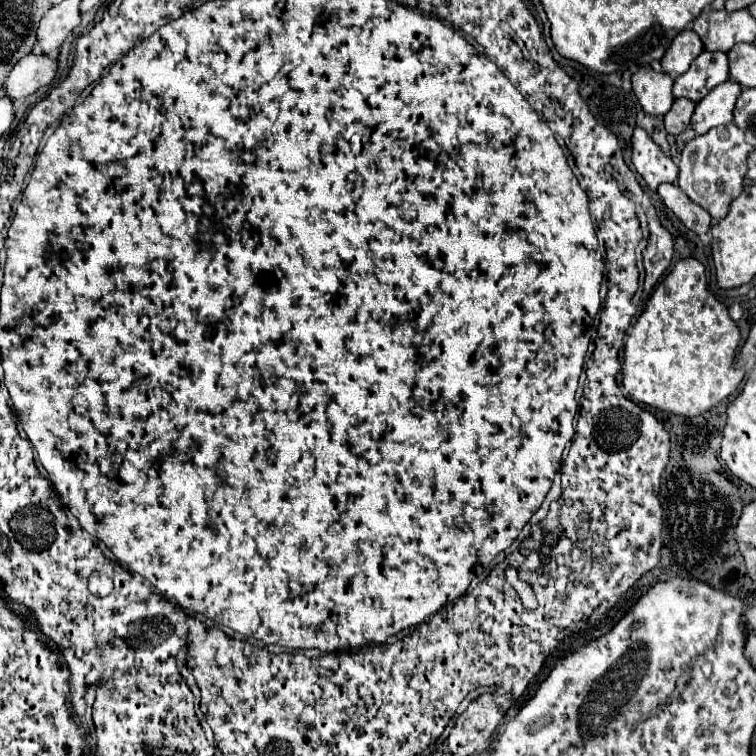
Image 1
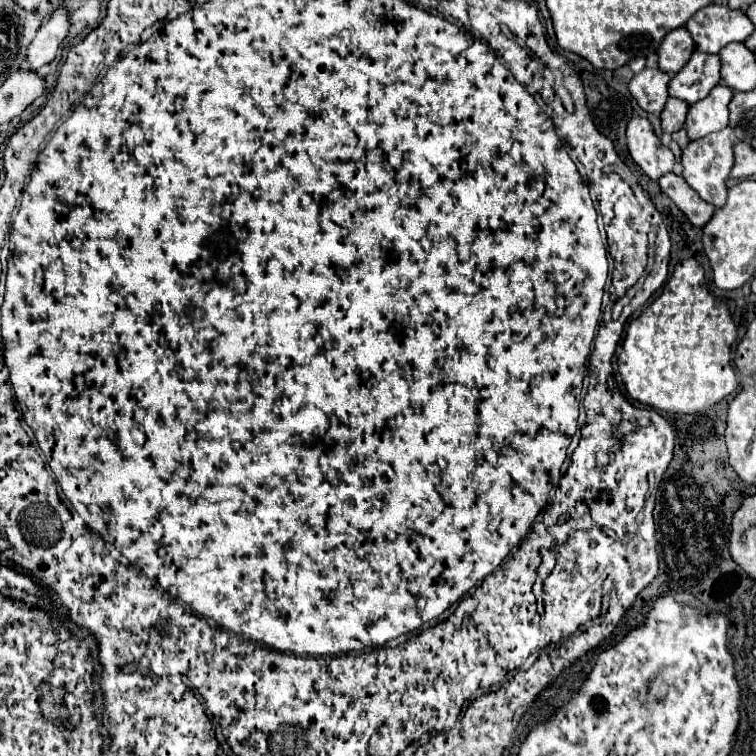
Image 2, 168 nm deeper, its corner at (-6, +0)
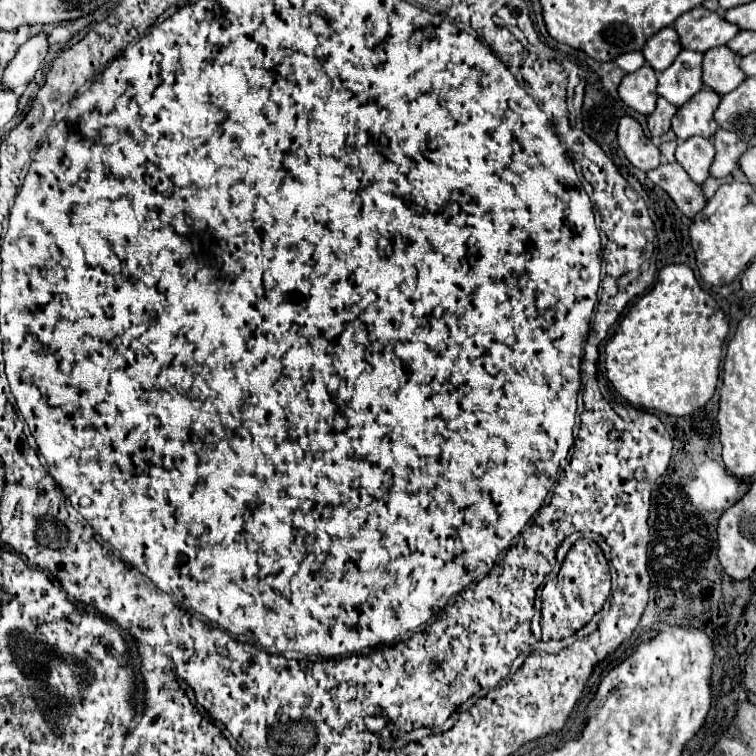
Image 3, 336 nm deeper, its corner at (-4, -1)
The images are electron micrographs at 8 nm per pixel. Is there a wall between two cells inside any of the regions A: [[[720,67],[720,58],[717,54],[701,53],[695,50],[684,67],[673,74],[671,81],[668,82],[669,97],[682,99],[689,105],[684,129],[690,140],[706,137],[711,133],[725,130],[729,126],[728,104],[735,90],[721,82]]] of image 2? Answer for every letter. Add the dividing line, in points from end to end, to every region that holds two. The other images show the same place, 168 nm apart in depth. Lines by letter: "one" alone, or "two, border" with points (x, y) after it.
A: two, border (721, 82), (716, 84), (706, 96), (689, 106)

